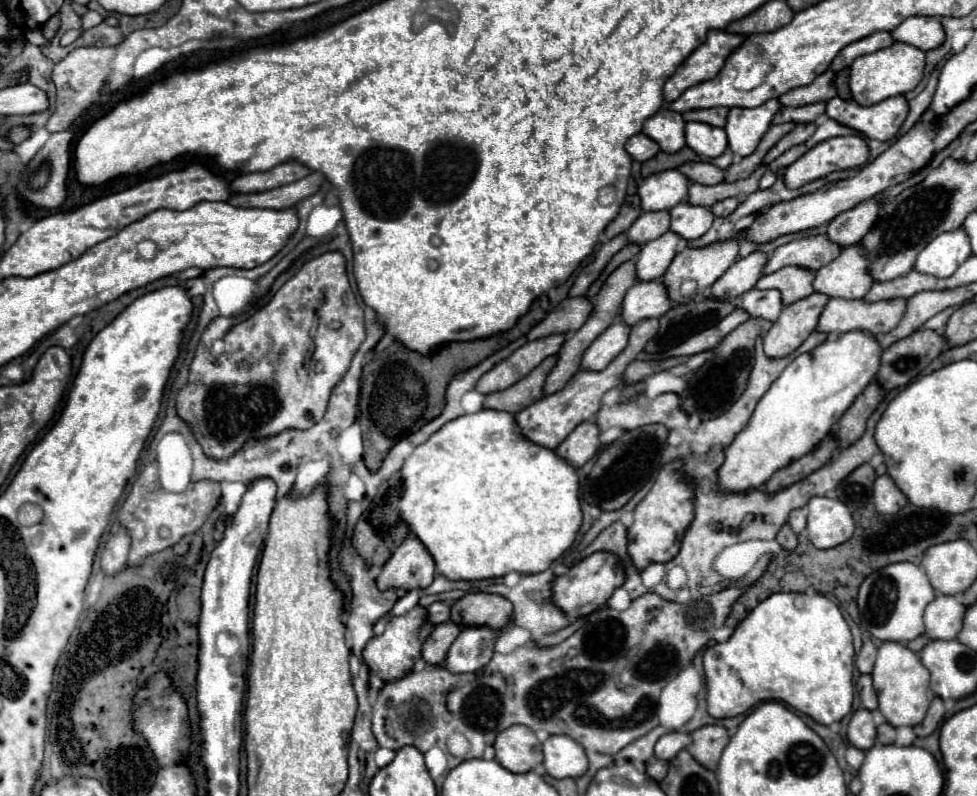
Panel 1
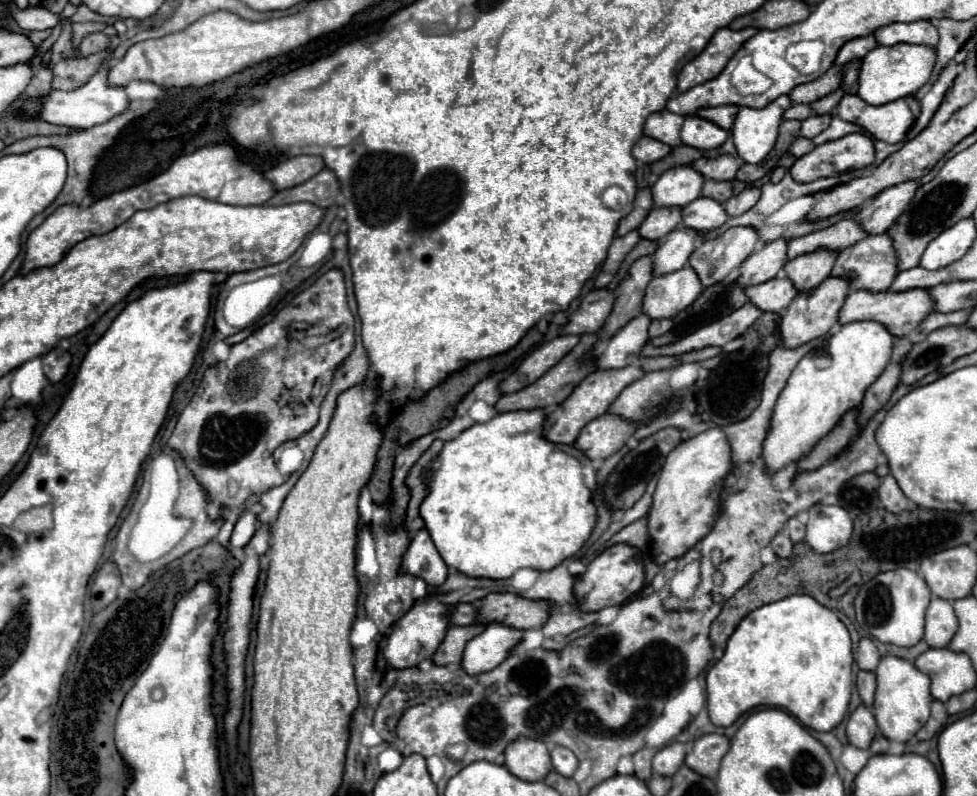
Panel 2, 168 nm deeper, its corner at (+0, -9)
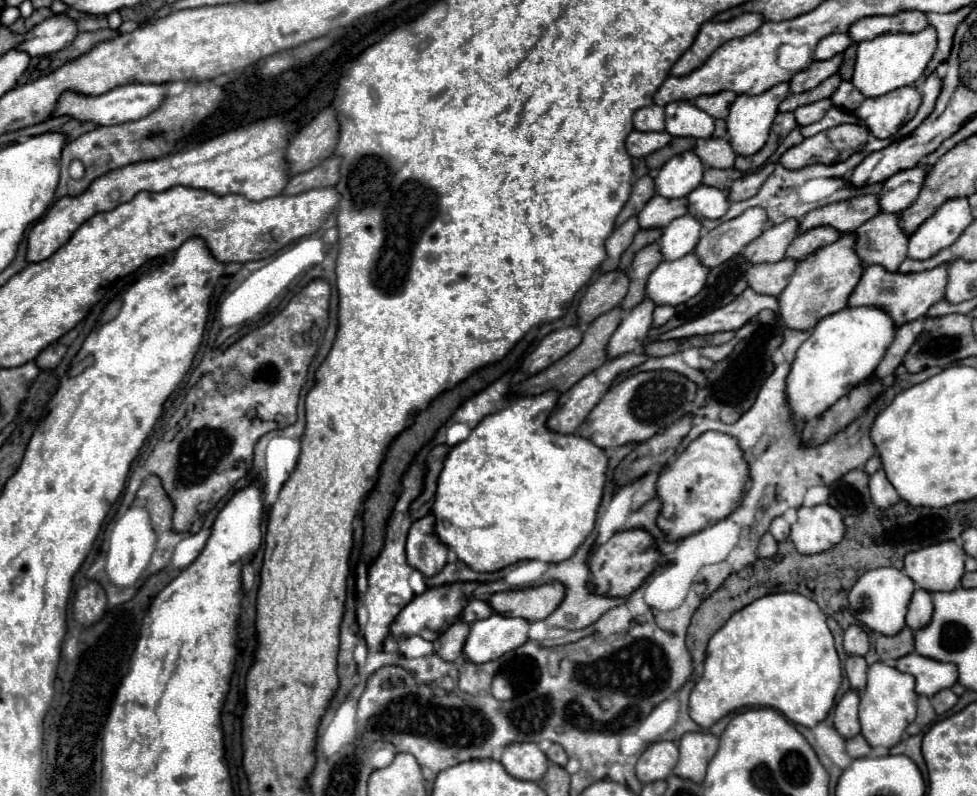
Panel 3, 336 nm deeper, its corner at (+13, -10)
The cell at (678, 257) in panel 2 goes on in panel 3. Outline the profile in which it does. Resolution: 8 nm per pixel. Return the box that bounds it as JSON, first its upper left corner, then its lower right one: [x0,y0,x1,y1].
[659,214,701,262]

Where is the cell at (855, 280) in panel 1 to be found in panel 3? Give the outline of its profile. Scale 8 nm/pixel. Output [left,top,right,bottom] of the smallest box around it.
[855,212,907,272]

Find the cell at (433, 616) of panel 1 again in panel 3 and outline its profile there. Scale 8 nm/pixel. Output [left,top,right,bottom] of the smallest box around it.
[459,600,491,622]

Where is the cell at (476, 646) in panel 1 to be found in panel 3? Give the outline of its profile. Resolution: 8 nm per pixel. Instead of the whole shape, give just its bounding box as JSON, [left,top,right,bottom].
[463,614,529,664]

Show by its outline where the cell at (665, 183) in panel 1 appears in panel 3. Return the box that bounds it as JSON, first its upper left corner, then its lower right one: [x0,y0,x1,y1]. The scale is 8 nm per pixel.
[655,152,703,198]

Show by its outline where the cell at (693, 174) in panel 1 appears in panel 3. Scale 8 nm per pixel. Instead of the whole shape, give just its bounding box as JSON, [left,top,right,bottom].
[695,138,735,170]

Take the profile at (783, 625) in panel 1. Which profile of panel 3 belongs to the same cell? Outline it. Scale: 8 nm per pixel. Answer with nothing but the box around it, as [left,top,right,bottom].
[689,592,841,730]

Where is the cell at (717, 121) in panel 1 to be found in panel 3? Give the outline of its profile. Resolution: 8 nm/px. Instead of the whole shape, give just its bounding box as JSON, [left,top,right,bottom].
[693,92,737,118]

